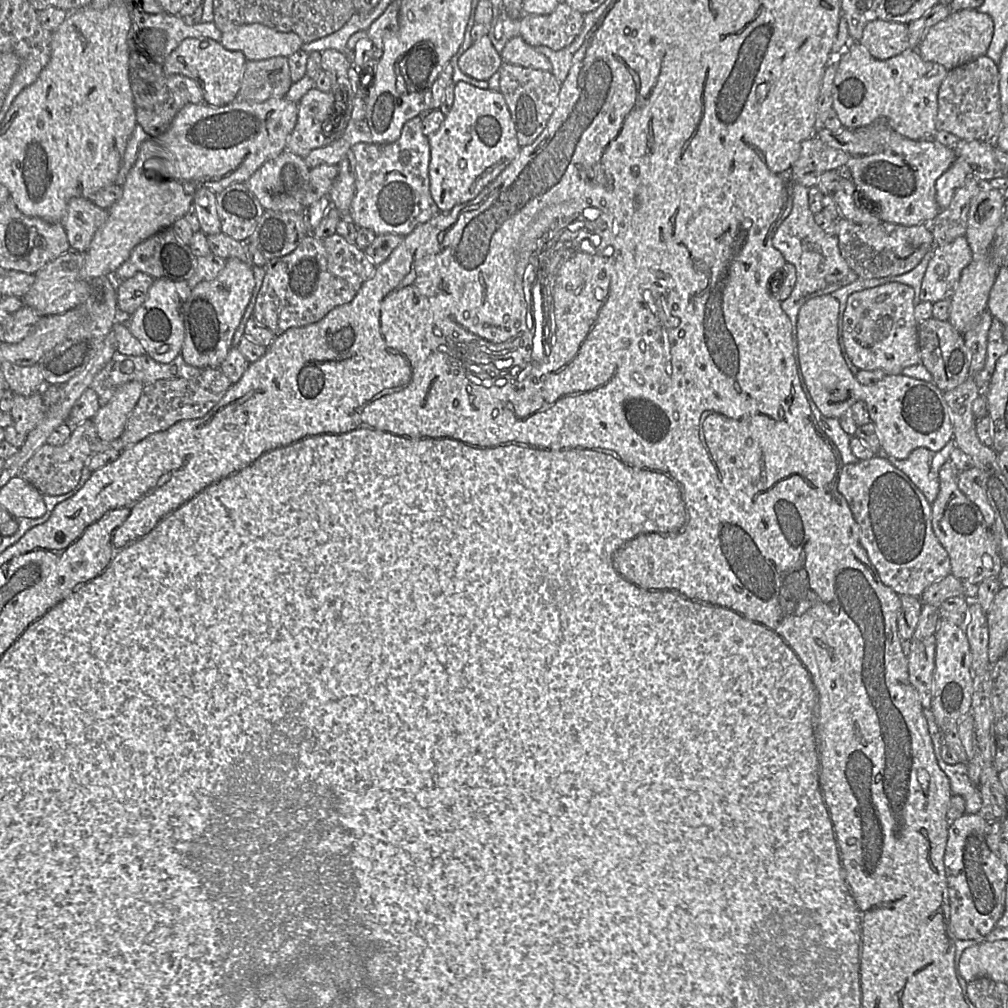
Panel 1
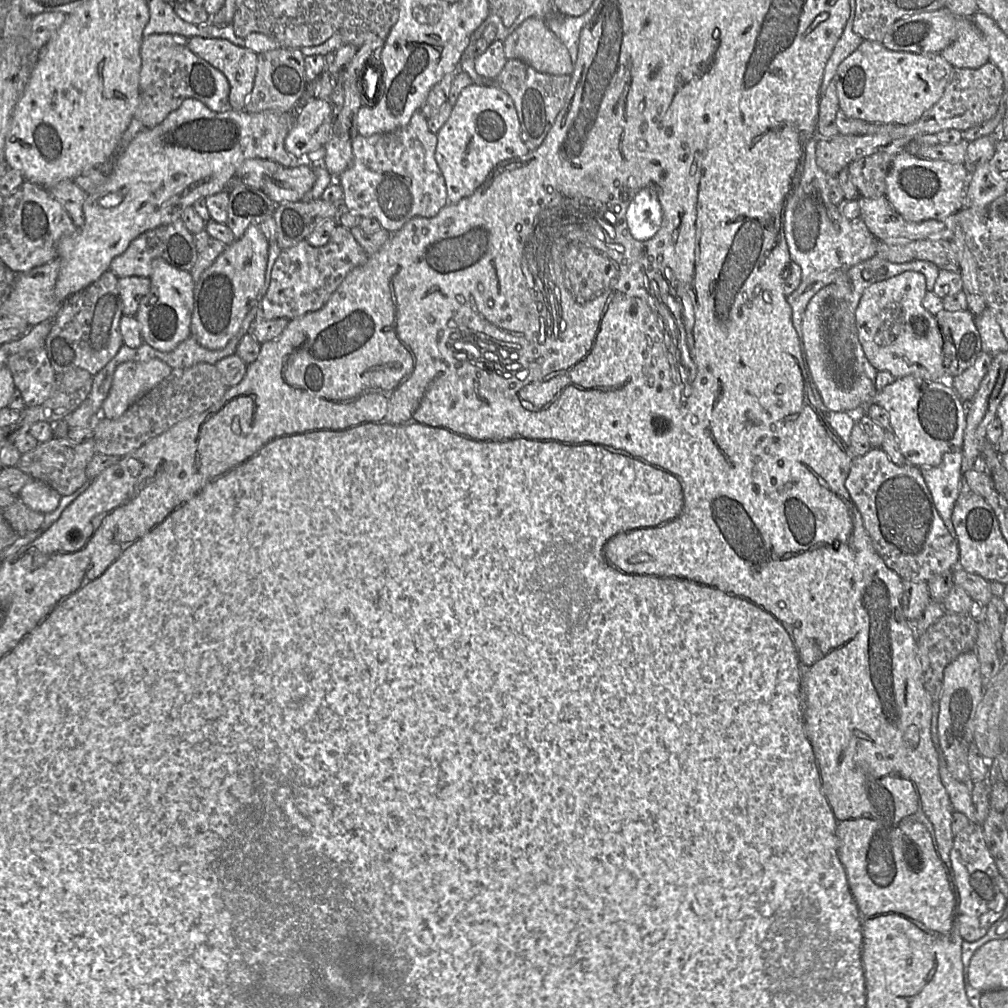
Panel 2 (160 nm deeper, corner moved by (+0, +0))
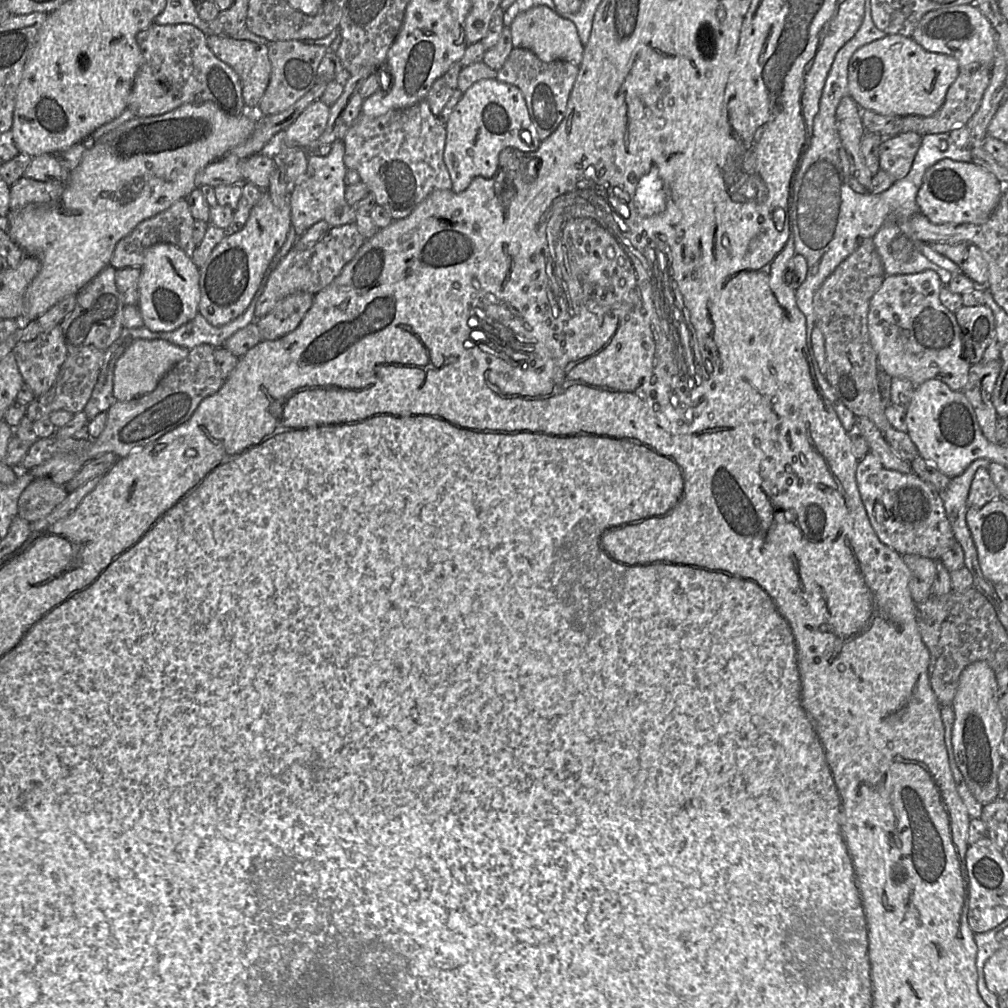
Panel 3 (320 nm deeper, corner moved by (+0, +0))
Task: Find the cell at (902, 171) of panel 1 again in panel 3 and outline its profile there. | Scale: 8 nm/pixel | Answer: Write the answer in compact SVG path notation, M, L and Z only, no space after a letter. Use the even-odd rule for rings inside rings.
M943 159L924 174L917 192L919 212L935 224L984 223L998 206L1005 185L992 173L972 162Z

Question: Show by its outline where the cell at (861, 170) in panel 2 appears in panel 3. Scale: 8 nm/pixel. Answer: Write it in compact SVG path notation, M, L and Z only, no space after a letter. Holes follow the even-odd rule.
M915 132L884 138L879 149L880 170L888 173L894 181L905 177L911 170L921 142L922 136Z

